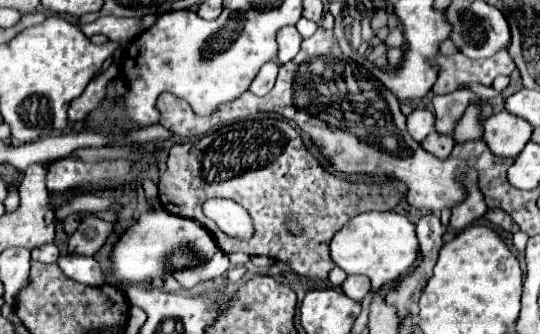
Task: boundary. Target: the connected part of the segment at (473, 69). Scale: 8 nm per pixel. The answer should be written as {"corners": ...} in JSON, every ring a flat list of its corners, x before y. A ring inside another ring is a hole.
{"corners":[[506,49,488,59,468,59,462,53,440,55,438,65,440,75,434,85,434,95,446,95,456,89,464,89,468,83,492,87,492,81,498,75,510,75,516,69]]}

